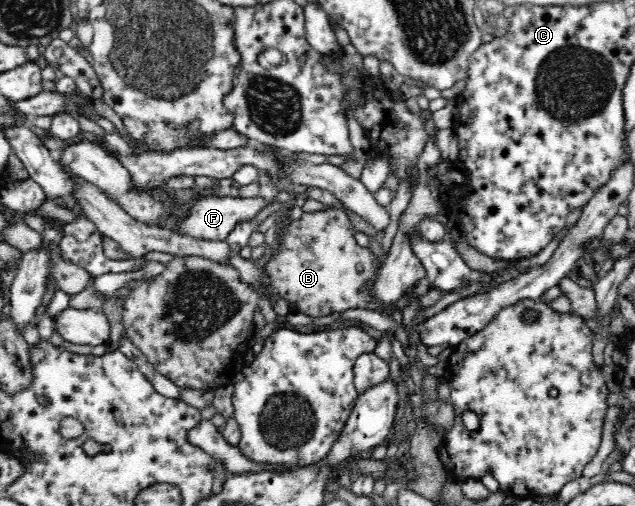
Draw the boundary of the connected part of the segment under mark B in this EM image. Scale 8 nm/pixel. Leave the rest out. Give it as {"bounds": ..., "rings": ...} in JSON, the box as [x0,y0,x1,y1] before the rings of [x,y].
{"bounds":[266,207,384,317],"rings":[[[331,207],[326,211],[316,211],[316,213],[304,212],[299,219],[291,223],[290,229],[282,235],[282,245],[274,243],[274,253],[276,253],[276,257],[268,261],[266,273],[272,279],[274,294],[288,302],[292,311],[312,317],[344,313],[344,311],[356,309],[356,307],[384,311],[384,307],[376,307],[370,301],[368,287],[360,293],[360,285],[364,285],[368,279],[376,277],[376,265],[374,265],[376,257],[370,249],[360,247],[354,241],[354,227],[344,211],[337,207]]]}

